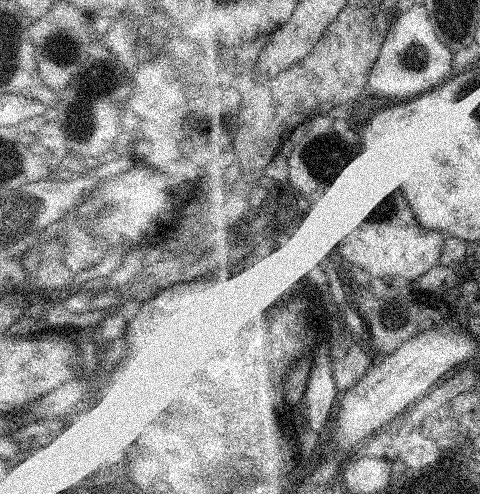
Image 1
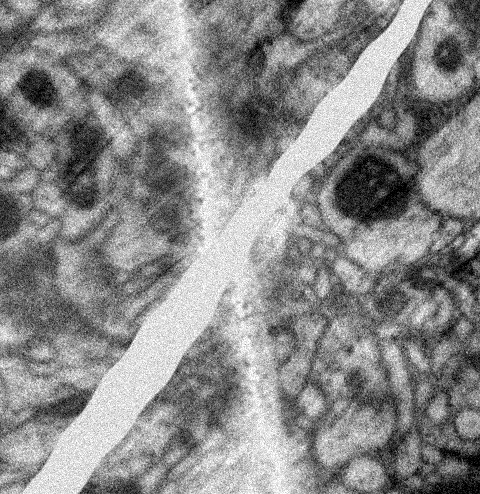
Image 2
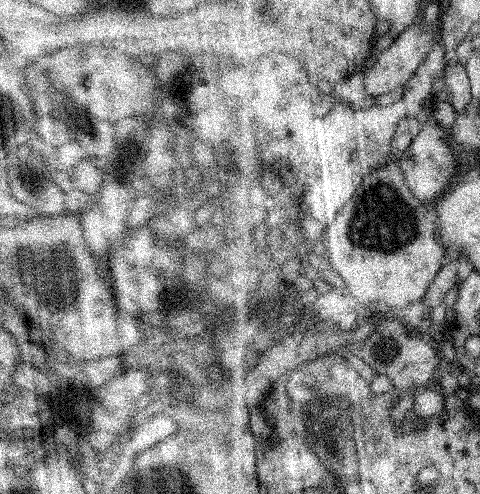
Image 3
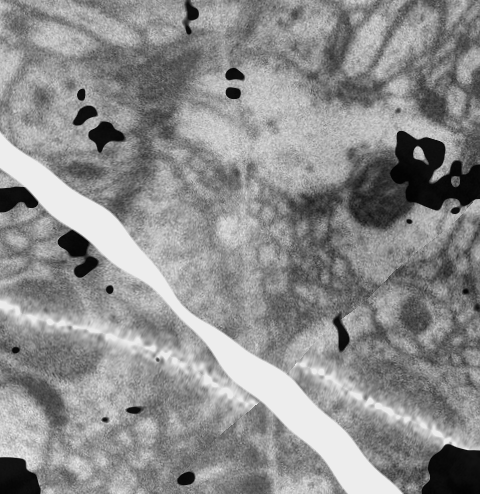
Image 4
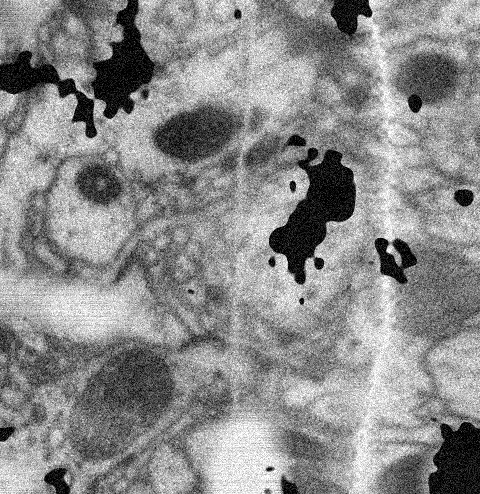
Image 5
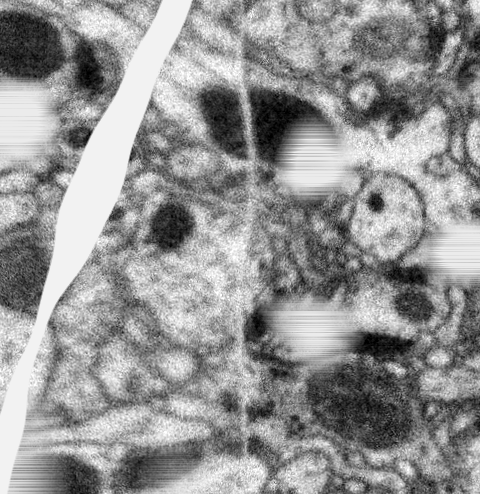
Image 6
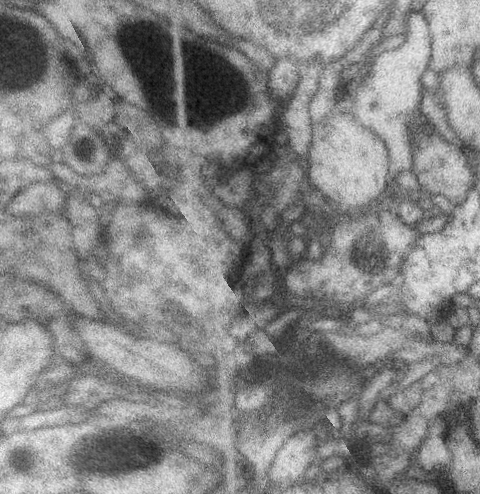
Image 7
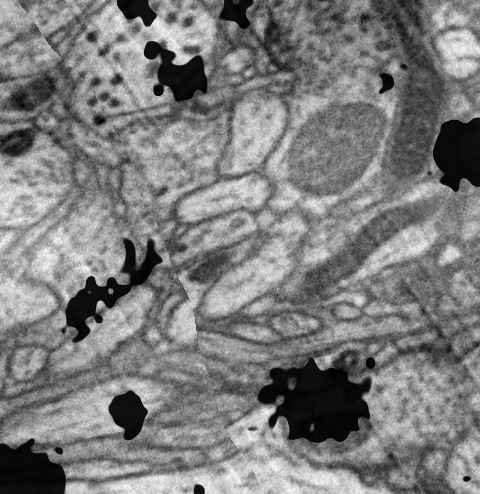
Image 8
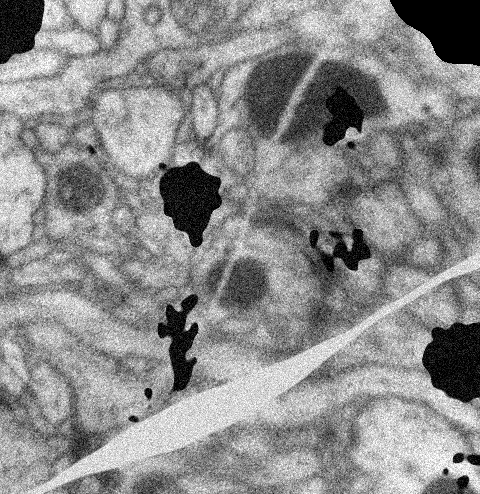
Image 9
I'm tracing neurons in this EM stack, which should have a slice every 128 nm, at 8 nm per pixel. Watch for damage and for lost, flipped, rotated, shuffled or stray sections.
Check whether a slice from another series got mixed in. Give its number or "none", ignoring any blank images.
8

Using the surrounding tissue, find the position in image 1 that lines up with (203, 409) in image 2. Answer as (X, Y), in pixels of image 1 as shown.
(137, 327)

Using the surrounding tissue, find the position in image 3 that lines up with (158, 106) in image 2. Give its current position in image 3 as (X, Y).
(205, 106)

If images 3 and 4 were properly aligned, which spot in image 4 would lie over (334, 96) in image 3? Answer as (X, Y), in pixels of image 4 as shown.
(318, 94)

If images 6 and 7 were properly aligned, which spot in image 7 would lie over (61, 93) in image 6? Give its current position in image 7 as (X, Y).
(57, 98)

